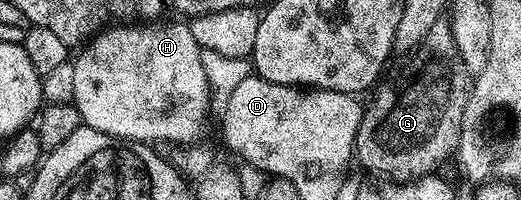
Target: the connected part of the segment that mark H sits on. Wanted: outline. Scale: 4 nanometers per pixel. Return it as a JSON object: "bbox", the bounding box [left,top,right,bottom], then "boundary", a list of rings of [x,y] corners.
{"bbox":[71,21,210,145],"boundary":[[[148,21],[143,25],[112,25],[107,29],[95,34],[91,39],[87,40],[79,48],[80,56],[75,56],[74,59],[74,93],[71,102],[75,103],[78,113],[80,114],[81,124],[90,129],[94,129],[98,133],[106,133],[107,135],[113,135],[115,139],[131,139],[133,143],[147,143],[149,145],[160,145],[156,143],[180,143],[178,145],[192,145],[195,144],[196,138],[204,131],[204,122],[208,119],[208,111],[210,112],[210,88],[208,85],[206,72],[202,67],[202,51],[198,45],[198,41],[194,41],[194,33],[192,32],[191,26],[187,22],[184,23],[160,23],[161,21]]]}

